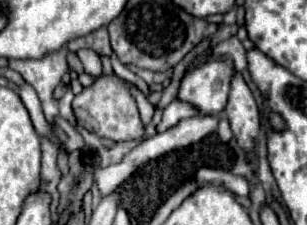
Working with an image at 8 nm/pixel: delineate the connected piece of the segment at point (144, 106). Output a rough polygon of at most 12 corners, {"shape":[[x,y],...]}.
{"shape":[[127,82],[146,128],[155,107],[134,84]]}

